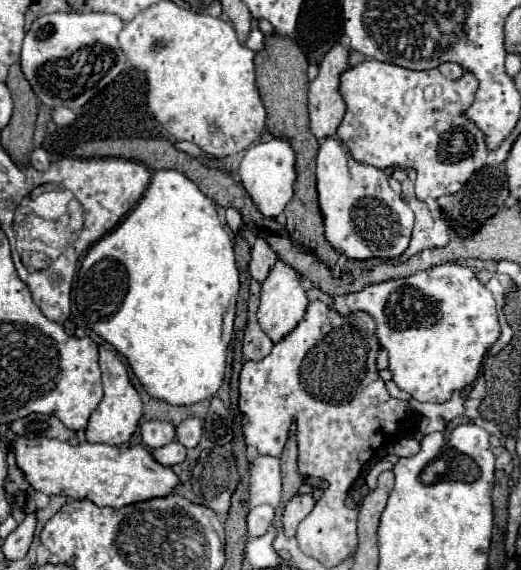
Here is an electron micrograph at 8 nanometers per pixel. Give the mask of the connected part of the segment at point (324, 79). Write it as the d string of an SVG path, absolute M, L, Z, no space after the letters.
M334 44L330 52L324 56L324 60L320 62L320 74L310 82L308 112L310 112L310 130L316 138L334 136L338 130L338 124L342 122L342 116L346 114L346 102L342 100L342 94L340 94L340 76L346 68L350 68L348 56L350 56L348 48Z

